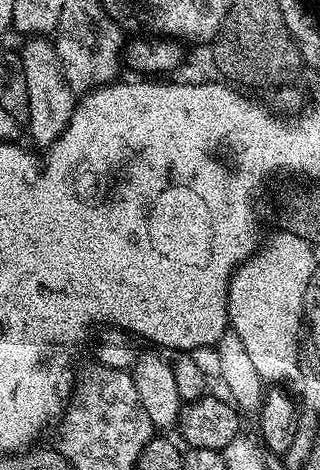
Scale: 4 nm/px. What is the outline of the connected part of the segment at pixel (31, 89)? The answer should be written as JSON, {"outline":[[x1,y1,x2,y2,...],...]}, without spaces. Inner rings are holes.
{"outline":[[44,36,29,37,19,56,23,61,23,72,26,75,26,89,30,96,30,116,26,123,28,134,41,148,52,146,66,132,70,116,78,105,77,95,66,84,66,76,61,70,57,50,53,41]]}

